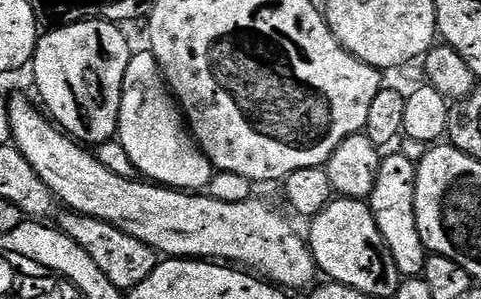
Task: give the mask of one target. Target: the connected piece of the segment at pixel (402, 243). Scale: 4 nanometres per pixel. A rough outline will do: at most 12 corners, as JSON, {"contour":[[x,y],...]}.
{"contour":[[386,155],[368,200],[403,278],[428,252],[415,219],[415,162]]}

